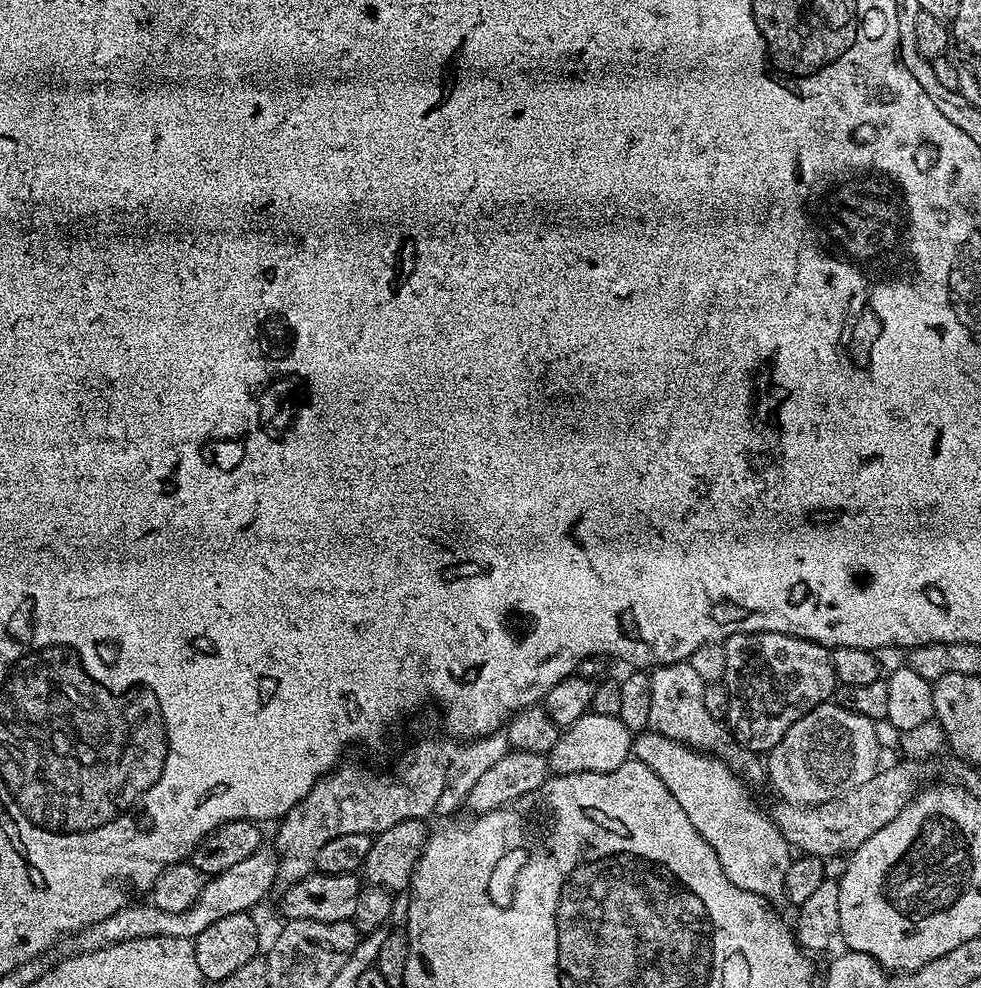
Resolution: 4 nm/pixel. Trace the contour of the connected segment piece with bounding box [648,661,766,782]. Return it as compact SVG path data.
M687 661L653 669L649 676L651 700L648 728L651 731L660 733L671 740L677 740L680 744L699 752L718 757L733 772L744 774L747 781L763 779L766 768L759 753L742 746L721 721L712 718L707 713L705 684Z

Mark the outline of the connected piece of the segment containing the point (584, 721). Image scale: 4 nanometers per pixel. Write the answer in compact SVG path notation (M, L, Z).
M588 711L585 716L578 718L569 728L561 731L558 742L546 753L548 771L552 776L566 774L606 774L610 770L618 770L633 755L632 741L634 733L623 724L619 718L607 717Z

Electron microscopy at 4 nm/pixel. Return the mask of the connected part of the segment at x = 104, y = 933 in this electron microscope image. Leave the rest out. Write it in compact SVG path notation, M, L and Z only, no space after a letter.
M259 850L242 862L235 863L230 870L217 876L205 879L204 889L196 904L190 910L179 914L166 914L166 910L158 910L151 902L129 904L127 908L118 910L110 918L102 918L102 922L94 922L89 928L75 933L76 948L81 952L93 952L118 942L126 942L134 938L154 938L155 936L169 936L170 938L186 938L192 940L206 926L218 922L218 918L227 918L230 914L239 912L251 913L252 907L271 890L272 884L277 883L276 865L278 856L275 851Z

